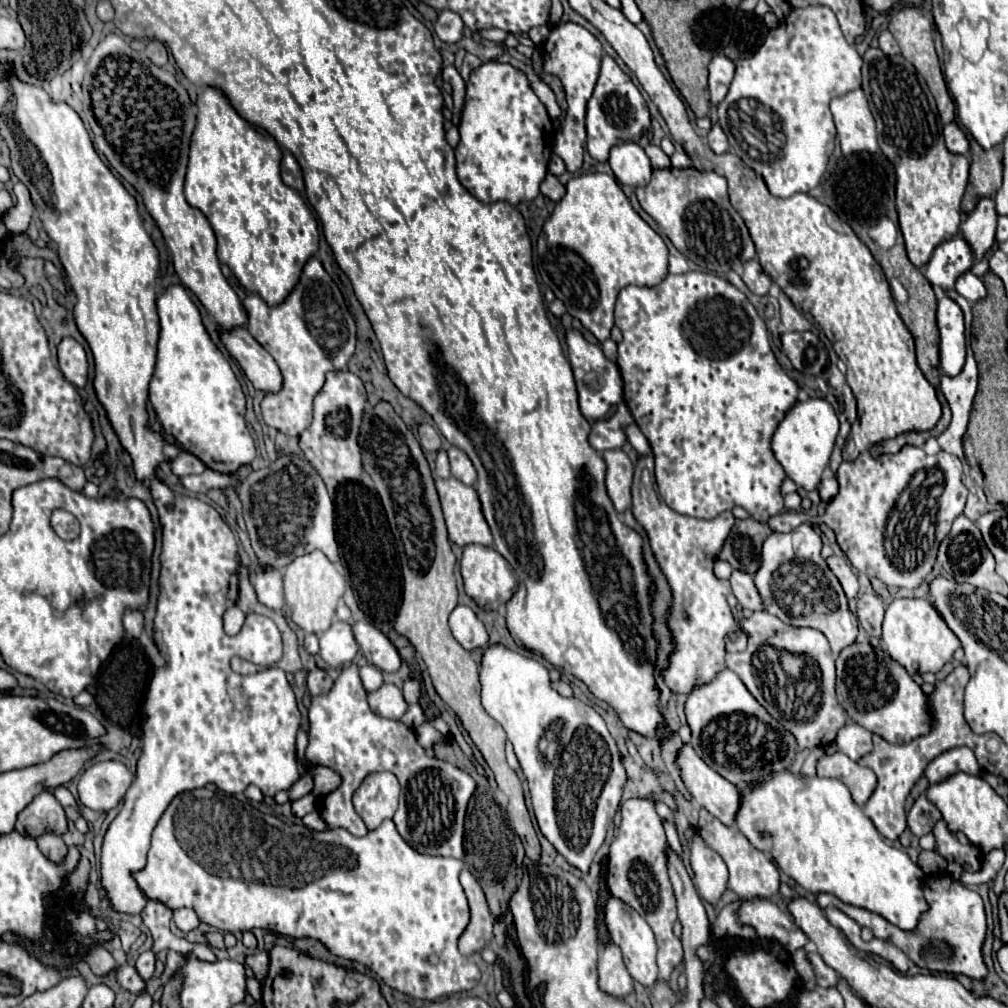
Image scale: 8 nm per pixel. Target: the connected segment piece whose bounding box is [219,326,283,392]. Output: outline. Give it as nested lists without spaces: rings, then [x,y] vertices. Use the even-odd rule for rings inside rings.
[[[235,326],[231,330],[219,330],[221,342],[227,352],[239,362],[247,378],[257,390],[263,392],[279,392],[283,378],[279,366],[271,358],[271,354],[253,340],[245,326]]]

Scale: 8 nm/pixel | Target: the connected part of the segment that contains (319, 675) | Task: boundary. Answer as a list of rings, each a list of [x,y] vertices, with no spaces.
[[[321,668],[317,670],[311,670],[309,676],[307,676],[307,690],[313,694],[313,696],[319,696],[319,694],[325,694],[329,692],[329,688],[333,686],[333,680],[329,678],[329,674]]]

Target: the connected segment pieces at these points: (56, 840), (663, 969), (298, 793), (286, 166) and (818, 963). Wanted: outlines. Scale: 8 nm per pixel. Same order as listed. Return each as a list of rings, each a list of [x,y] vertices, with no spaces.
[[[43,834],[43,836],[37,838],[37,844],[39,844],[39,850],[43,852],[43,856],[47,856],[51,862],[61,864],[63,858],[67,856],[67,846],[65,846],[61,836]]]
[[[633,798],[621,804],[621,824],[617,830],[617,838],[611,844],[609,866],[607,866],[607,886],[609,892],[623,902],[627,902],[633,910],[637,910],[657,938],[657,966],[659,976],[667,980],[675,966],[683,960],[683,950],[679,938],[673,934],[673,922],[677,920],[677,906],[673,886],[667,876],[667,858],[665,858],[667,838],[661,824],[661,818],[655,812],[651,800]]]
[[[305,774],[305,776],[301,776],[301,780],[299,780],[297,784],[293,784],[293,786],[289,788],[289,800],[293,802],[293,800],[309,794],[311,790],[313,790],[313,778],[311,778],[309,774]]]
[[[285,148],[281,150],[281,154],[283,154],[283,158],[281,158],[281,178],[283,178],[283,182],[301,192],[305,186],[303,186],[303,174],[301,174],[301,168],[299,168],[297,160]]]
[[[815,952],[815,980],[817,980],[817,984],[821,986],[821,988],[833,988],[833,986],[837,986],[837,982],[841,980],[841,976],[839,976],[839,972],[837,970],[833,970],[833,968],[829,968],[823,960],[821,960],[821,956]]]

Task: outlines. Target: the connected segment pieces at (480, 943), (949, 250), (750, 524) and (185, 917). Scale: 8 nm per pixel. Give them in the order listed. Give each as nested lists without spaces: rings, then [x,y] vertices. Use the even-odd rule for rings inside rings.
[[[463,868],[459,874],[459,880],[461,880],[461,886],[467,894],[469,914],[471,914],[471,920],[459,938],[459,950],[465,956],[469,956],[473,952],[479,952],[491,940],[493,918],[491,918],[491,912],[487,908],[485,894],[483,894],[479,882],[473,878],[473,874],[467,868]]]
[[[955,236],[935,248],[931,260],[927,262],[925,278],[931,282],[931,286],[951,290],[955,286],[955,280],[961,274],[969,272],[973,264],[975,260],[969,244],[961,236]]]
[[[737,520],[717,558],[729,562],[733,570],[755,576],[757,564],[761,562],[761,544],[769,534],[771,528],[759,520]]]
[[[179,908],[173,912],[173,922],[177,924],[177,928],[181,928],[183,932],[189,932],[189,930],[195,930],[201,922],[197,918],[197,914],[191,910],[191,908]]]

